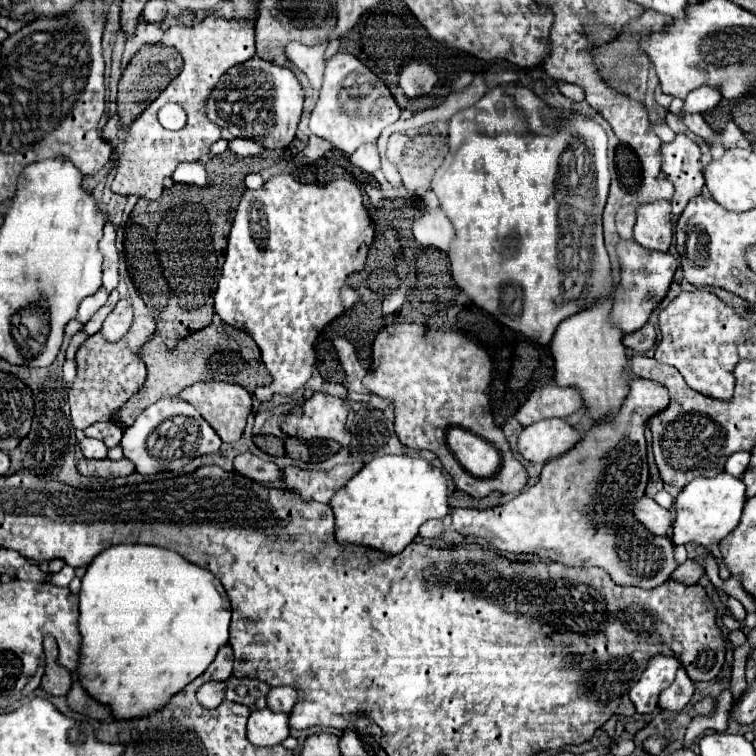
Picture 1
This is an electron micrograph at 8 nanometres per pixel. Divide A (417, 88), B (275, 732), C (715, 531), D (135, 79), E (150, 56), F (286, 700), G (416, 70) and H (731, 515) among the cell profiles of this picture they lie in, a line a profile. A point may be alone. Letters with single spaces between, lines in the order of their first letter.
A G
B
C H
D E
F

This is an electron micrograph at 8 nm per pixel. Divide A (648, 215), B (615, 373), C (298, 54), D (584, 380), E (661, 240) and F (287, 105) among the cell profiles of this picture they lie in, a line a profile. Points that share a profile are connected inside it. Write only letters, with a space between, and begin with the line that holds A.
A E
B D
C
F

